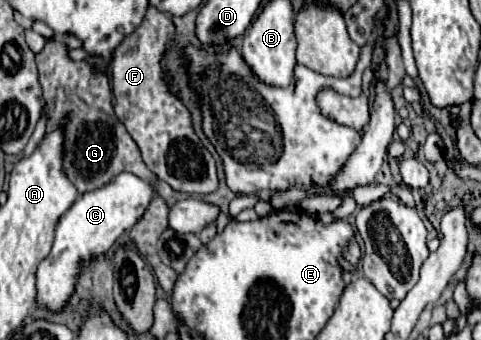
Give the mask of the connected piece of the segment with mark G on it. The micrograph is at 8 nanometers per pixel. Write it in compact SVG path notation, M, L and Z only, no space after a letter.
M47 41L45 49L41 53L37 53L35 61L37 61L37 71L39 71L39 83L43 89L45 113L47 113L45 133L57 131L59 127L63 129L63 173L67 175L67 179L71 179L71 183L75 183L75 189L79 191L79 195L107 185L111 179L115 179L115 175L119 175L123 171L129 171L129 173L137 175L139 179L147 179L147 183L151 183L151 187L155 187L157 177L145 167L137 143L131 139L131 135L127 133L123 123L113 113L113 97L111 97L111 87L109 87L107 77L103 73L95 75L87 61L71 61L67 55L67 47L65 47L65 51L59 51L59 49L61 47L57 47L55 41Z

